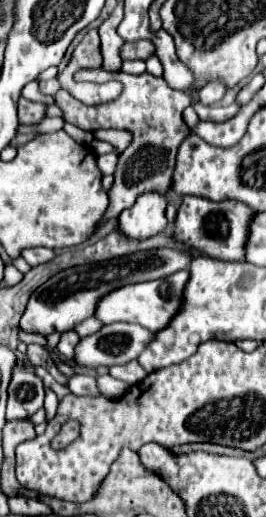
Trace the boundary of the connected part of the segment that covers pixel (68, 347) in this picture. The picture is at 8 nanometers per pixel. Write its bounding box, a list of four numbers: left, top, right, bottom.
[58,331,80,361]

